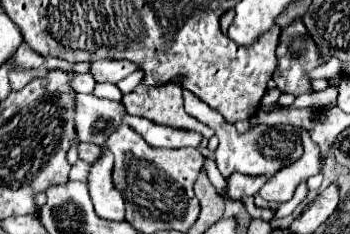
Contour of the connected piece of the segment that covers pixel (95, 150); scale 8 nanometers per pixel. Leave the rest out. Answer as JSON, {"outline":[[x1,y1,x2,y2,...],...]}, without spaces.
{"outline":[[79,143,79,157,87,163,95,163,103,153,103,147,93,145,93,143]]}

